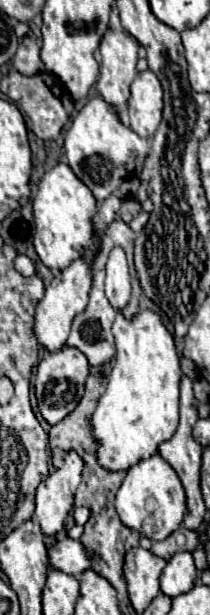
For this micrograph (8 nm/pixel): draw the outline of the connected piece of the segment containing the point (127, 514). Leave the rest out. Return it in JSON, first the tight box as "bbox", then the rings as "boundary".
{"bbox":[115,454,187,540],"boundary":[[[155,454],[127,470],[123,484],[115,494],[115,510],[125,526],[141,532],[149,540],[163,540],[175,532],[184,519],[187,510],[185,490],[175,470],[159,454]]]}

